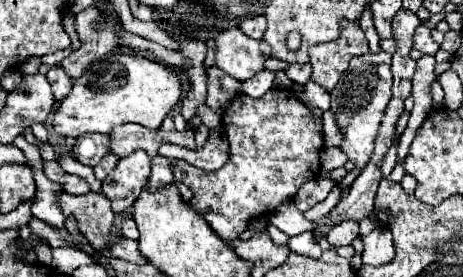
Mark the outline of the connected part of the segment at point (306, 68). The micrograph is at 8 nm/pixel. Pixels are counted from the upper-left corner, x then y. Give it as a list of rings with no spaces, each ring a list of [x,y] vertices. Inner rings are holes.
[[[291,64],[285,74],[297,84],[307,84],[311,76],[311,64]]]

